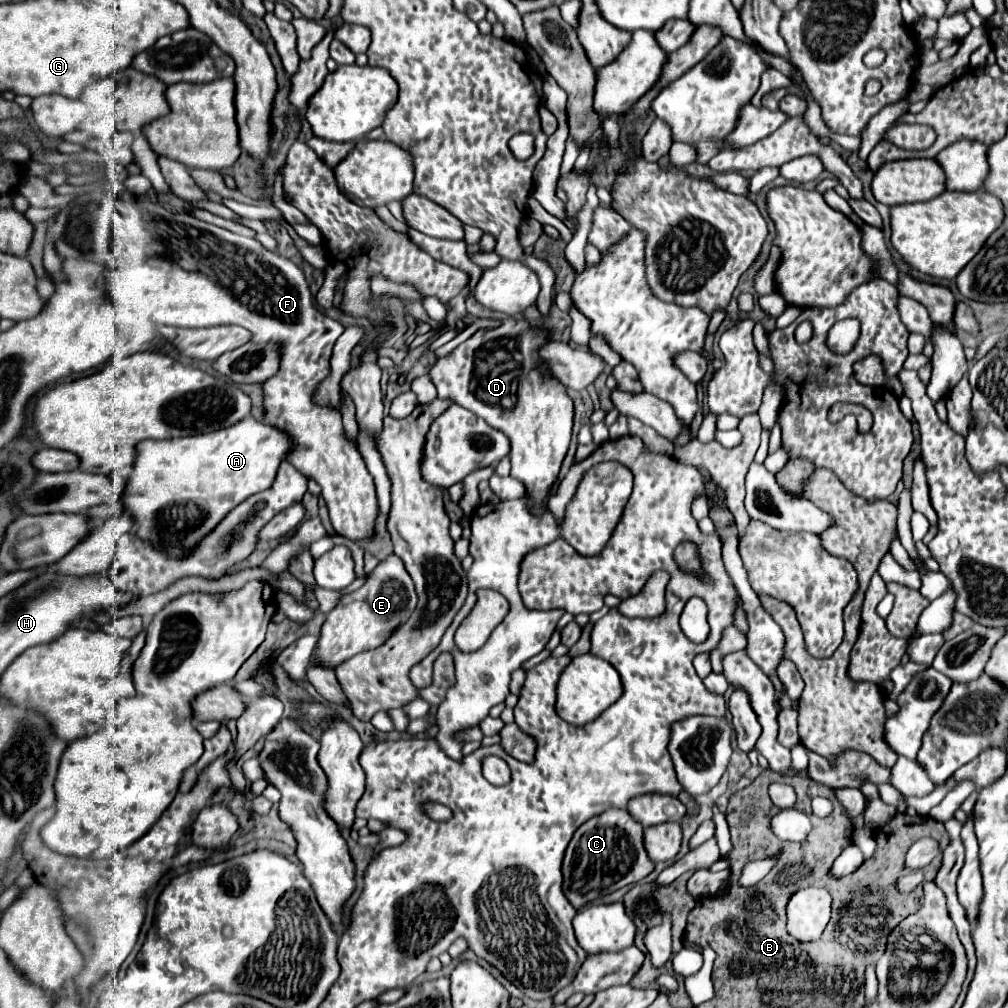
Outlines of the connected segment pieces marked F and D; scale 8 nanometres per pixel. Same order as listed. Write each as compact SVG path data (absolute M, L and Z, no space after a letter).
M146 202L146 204L148 204L148 228L142 226L142 232L134 232L134 240L128 236L126 244L120 244L120 246L118 246L118 248L126 248L126 250L116 250L116 252L118 252L118 258L126 256L126 261L116 260L116 262L120 264L122 262L126 262L126 264L127 262L134 262L134 266L132 266L130 272L126 270L124 276L120 276L120 274L114 276L114 278L116 278L114 282L110 280L112 290L110 290L108 296L114 296L114 300L116 300L115 304L106 294L104 304L100 304L100 306L92 304L92 306L86 308L86 318L104 318L104 324L106 324L106 322L116 324L116 330L118 330L118 344L116 344L116 352L112 354L112 357L116 355L117 358L122 359L136 352L155 350L155 347L150 348L150 346L148 346L148 336L156 336L158 339L159 337L164 337L164 330L166 330L166 328L172 328L172 326L174 326L174 328L208 328L208 326L222 326L222 324L238 324L238 326L244 326L244 328L248 328L248 330L252 332L252 340L254 340L254 342L276 342L276 344L280 344L280 358L282 358L282 360L280 360L280 370L278 370L278 374L274 376L274 380L268 380L268 382L264 384L266 422L272 424L272 426L276 426L278 430L284 430L284 432L292 438L294 448L292 448L292 452L288 454L286 460L290 460L304 476L314 478L314 480L320 484L322 496L324 496L326 506L328 506L328 512L330 512L330 522L332 522L332 526L334 526L334 532L336 532L338 536L348 538L348 540L368 540L368 538L372 538L372 536L374 536L374 522L376 522L376 518L378 518L378 502L376 502L378 498L376 498L374 480L372 480L370 472L366 470L366 464L364 464L364 460L362 460L358 448L354 446L354 442L350 442L350 440L344 438L344 428L342 428L342 416L340 416L340 412L330 410L330 408L320 408L320 406L316 406L316 404L312 402L312 394L314 394L316 386L330 374L330 356L332 356L332 348L334 348L338 336L344 332L344 326L342 326L340 322L328 318L326 314L322 314L322 312L318 312L318 310L314 308L314 304L312 304L312 294L310 294L310 298L308 298L308 282L306 282L302 270L300 270L296 264L292 264L288 258L282 258L280 254L266 250L266 248L264 248L258 240L254 240L254 238L246 238L246 236L234 234L234 232L230 232L230 230L226 230L226 228L218 228L218 226L214 226L214 224L202 222L202 220L192 218L192 216L188 216L188 214L172 214L172 212L168 212L168 210L164 210L162 206L152 204L152 202Z
M536 306L526 310L524 320L508 318L496 330L476 332L454 352L436 360L430 380L438 390L438 398L452 398L510 438L510 476L526 486L528 512L542 516L548 510L550 490L570 446L574 404L564 386L540 374L538 348L546 342L546 334L528 328L530 318L540 320Z

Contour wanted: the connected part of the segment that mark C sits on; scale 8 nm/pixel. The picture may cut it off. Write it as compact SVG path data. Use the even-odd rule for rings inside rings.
M610 808L604 814L590 818L580 826L580 830L576 830L572 842L566 848L562 864L562 892L574 908L582 908L590 900L594 900L594 896L610 894L620 890L622 886L634 884L646 878L652 870L654 862L648 858L644 850L642 824L636 822L628 814L628 810Z

